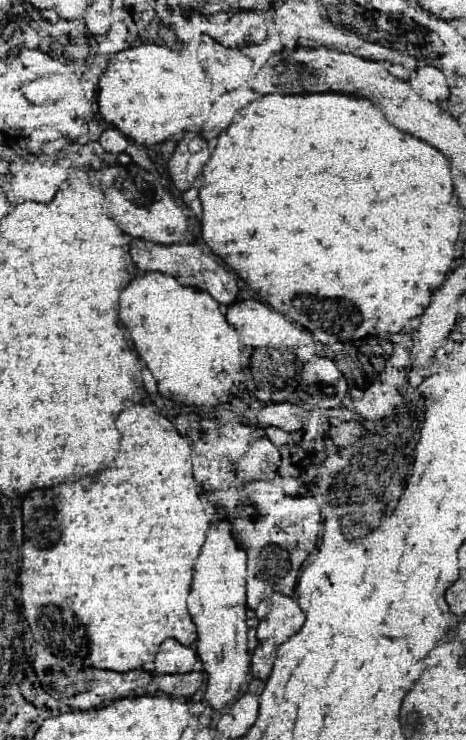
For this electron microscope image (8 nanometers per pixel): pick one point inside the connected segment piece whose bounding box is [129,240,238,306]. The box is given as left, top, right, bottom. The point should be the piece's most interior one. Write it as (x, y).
(188, 265)

